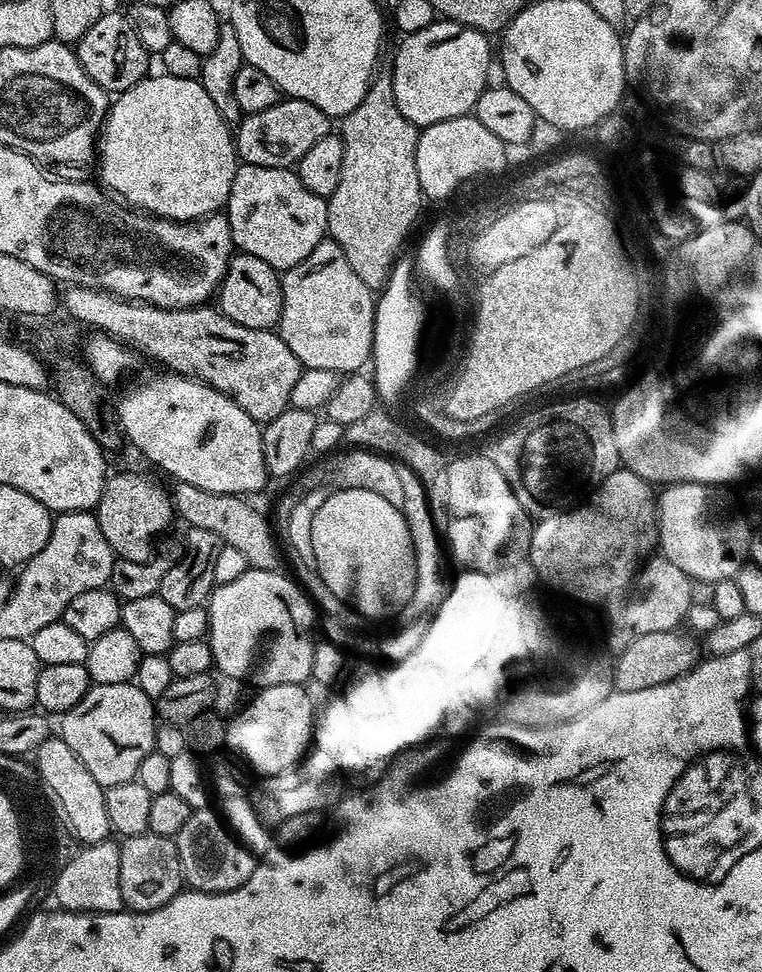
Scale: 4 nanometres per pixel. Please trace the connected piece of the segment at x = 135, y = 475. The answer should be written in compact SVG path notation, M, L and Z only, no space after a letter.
M120 472L117 476L109 475L104 482L102 498L96 504L94 515L98 526L102 526L102 538L110 542L112 551L117 557L130 562L146 562L153 559L152 543L171 526L174 521L172 497L167 491L163 492L154 481L140 472Z

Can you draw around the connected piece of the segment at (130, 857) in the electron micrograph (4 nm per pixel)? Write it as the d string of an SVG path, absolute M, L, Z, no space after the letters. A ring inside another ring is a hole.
M143 832L141 836L125 836L119 841L120 861L118 862L118 886L122 886L124 908L133 912L153 912L166 902L170 902L185 887L180 855L176 841L171 836L159 836L153 832Z

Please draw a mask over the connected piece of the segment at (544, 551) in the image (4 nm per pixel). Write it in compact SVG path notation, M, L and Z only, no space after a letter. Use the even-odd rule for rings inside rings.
M623 466L616 469L604 479L599 488L595 489L591 493L590 499L587 502L589 504L581 503L579 506L573 507L571 510L565 510L562 512L557 512L555 516L545 516L533 527L532 530L532 544L528 548L528 556L532 561L532 565L536 568L537 573L541 577L544 576L552 584L557 584L560 588L565 588L572 596L581 596L584 600L600 600L603 601L605 598L612 595L614 589L617 587L616 580L623 581L625 578L631 577L633 573L637 571L638 563L636 564L636 559L639 556L647 557L649 553L653 551L654 545L658 540L658 533L656 531L656 501L657 497L652 496L652 491L654 491L653 485L647 480L643 480L638 474L634 474Z

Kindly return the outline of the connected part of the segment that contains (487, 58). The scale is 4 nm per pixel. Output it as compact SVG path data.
M447 18L433 20L426 30L409 32L403 37L400 49L393 58L390 71L392 73L392 85L394 86L394 102L398 110L417 129L429 128L431 124L453 120L459 116L469 115L475 109L478 98L484 93L488 83L486 70L493 61L494 50L488 46L489 37L476 28L467 28Z

